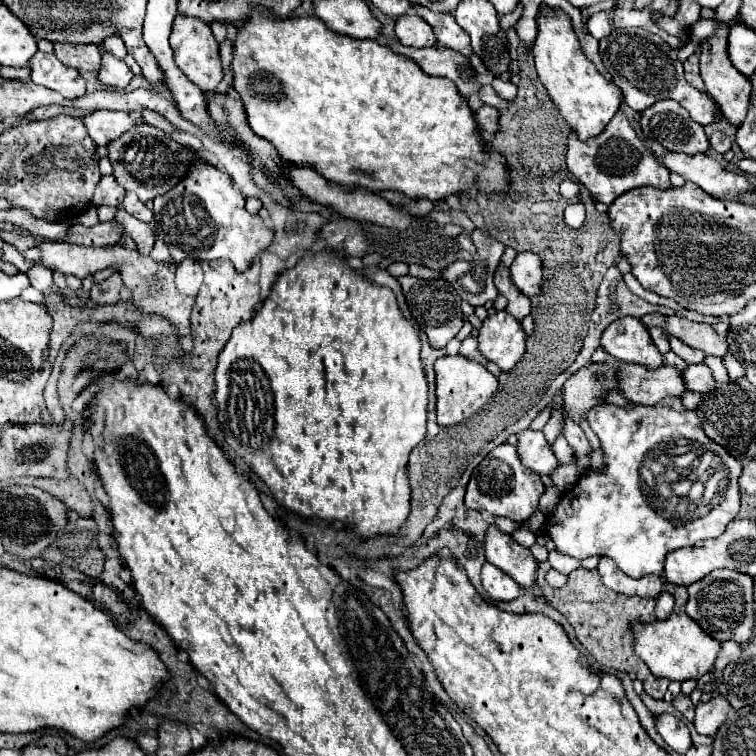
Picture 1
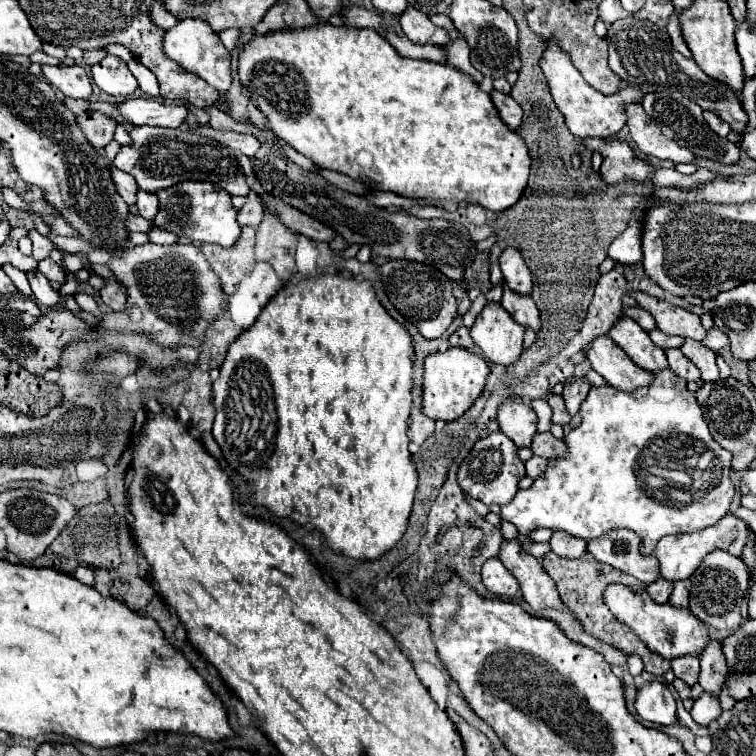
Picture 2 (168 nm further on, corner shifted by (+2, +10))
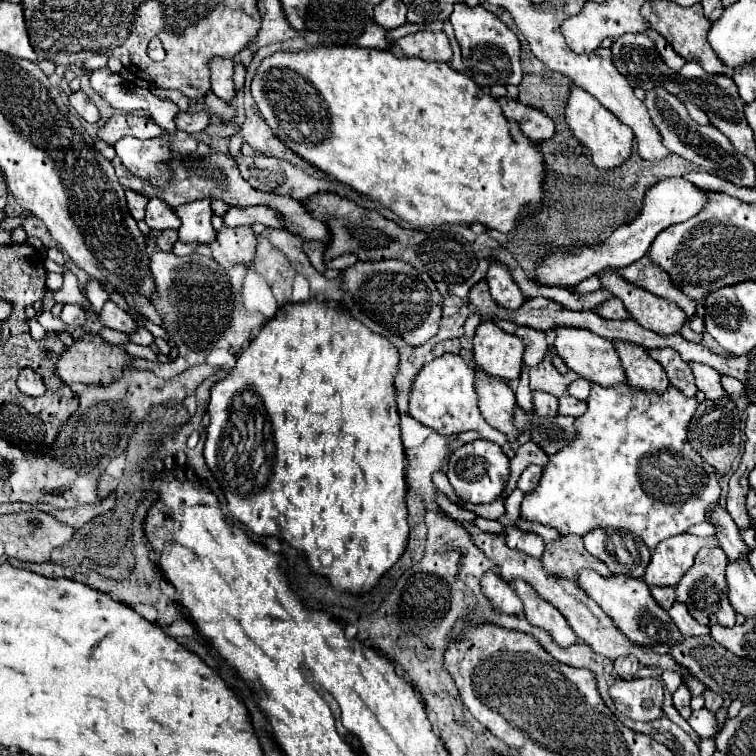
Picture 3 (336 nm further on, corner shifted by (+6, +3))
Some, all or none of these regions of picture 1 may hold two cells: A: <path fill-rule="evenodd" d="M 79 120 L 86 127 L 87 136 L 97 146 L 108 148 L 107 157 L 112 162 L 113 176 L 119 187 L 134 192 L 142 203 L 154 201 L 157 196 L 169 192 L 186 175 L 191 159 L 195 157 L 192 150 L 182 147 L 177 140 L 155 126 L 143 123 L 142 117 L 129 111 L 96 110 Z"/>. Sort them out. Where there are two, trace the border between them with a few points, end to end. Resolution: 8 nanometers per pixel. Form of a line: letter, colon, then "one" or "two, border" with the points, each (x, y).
A: two, border (142, 123), (135, 124), (117, 138), (111, 139), (105, 146)

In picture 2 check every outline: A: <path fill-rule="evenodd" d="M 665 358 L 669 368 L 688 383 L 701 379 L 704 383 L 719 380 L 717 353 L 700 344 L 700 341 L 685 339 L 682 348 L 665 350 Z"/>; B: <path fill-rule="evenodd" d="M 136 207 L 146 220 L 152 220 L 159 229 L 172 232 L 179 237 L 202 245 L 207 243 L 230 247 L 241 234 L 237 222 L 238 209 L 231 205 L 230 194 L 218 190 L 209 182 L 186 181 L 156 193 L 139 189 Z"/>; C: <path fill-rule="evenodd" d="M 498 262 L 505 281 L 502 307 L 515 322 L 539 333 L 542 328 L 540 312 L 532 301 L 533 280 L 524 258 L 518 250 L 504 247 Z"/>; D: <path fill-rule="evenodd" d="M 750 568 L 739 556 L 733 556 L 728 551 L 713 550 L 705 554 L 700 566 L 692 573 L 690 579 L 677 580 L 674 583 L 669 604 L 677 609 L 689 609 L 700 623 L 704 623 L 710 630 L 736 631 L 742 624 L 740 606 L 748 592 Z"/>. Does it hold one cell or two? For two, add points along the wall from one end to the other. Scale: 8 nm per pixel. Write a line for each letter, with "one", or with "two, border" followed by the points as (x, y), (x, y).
A: two, border (680, 348), (679, 350), (699, 370), (701, 378)
B: two, border (154, 193), (158, 199), (158, 211), (155, 214), (154, 220)
C: two, border (505, 284), (512, 292), (530, 295)
D: two, border (690, 579), (688, 593), (689, 608)

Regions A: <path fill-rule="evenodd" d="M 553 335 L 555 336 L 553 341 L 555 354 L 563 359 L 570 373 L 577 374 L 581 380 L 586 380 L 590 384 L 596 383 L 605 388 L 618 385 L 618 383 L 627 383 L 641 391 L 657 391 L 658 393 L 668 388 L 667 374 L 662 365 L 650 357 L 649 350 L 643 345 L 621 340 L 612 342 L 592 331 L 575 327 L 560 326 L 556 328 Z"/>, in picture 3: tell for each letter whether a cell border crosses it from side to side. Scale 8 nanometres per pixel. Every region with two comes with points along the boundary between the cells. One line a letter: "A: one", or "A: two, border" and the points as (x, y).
A: two, border (613, 342), (613, 347), (617, 352), (627, 382)

